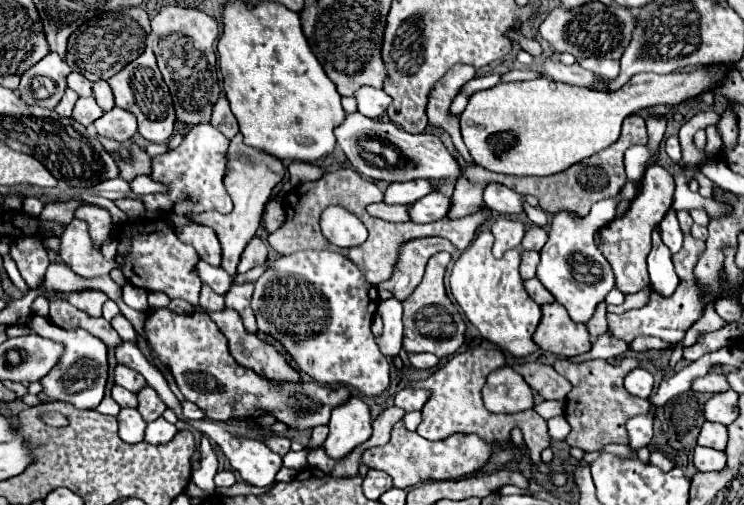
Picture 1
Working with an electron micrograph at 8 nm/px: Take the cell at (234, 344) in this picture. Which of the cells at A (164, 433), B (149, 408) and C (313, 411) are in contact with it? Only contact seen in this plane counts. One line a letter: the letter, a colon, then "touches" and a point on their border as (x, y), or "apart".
A: apart
B: apart
C: touches (244, 365)

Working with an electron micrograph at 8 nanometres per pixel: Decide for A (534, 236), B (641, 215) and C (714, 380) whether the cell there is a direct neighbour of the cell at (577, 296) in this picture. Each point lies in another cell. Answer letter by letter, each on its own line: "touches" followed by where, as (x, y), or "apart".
A: touches (545, 242)
B: touches (609, 263)
C: apart

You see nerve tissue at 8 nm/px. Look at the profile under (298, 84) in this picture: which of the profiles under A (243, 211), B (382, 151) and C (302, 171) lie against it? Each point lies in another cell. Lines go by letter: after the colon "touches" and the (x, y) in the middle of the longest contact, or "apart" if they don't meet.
A: touches (258, 149)
B: touches (334, 133)
C: touches (305, 161)

